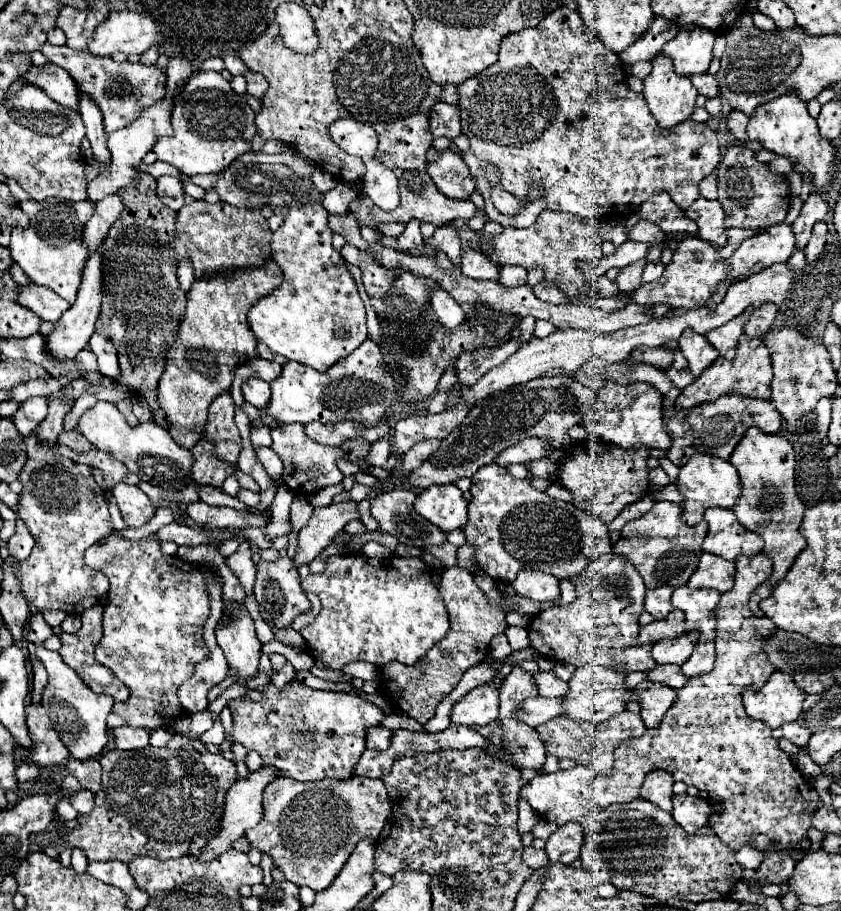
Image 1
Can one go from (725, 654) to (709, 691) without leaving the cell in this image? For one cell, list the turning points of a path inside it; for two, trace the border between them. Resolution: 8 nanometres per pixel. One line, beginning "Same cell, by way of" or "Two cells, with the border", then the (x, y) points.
Same cell, by way of (720, 676)

